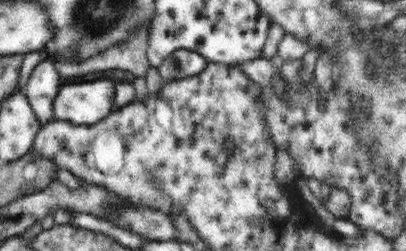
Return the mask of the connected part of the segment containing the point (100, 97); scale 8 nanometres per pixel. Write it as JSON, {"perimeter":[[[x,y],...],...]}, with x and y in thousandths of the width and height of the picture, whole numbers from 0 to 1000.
{"perimeter":[[[251,311],[148,343],[128,406],[131,474],[190,502],[249,486],[281,438],[281,335],[276,319]]]}

